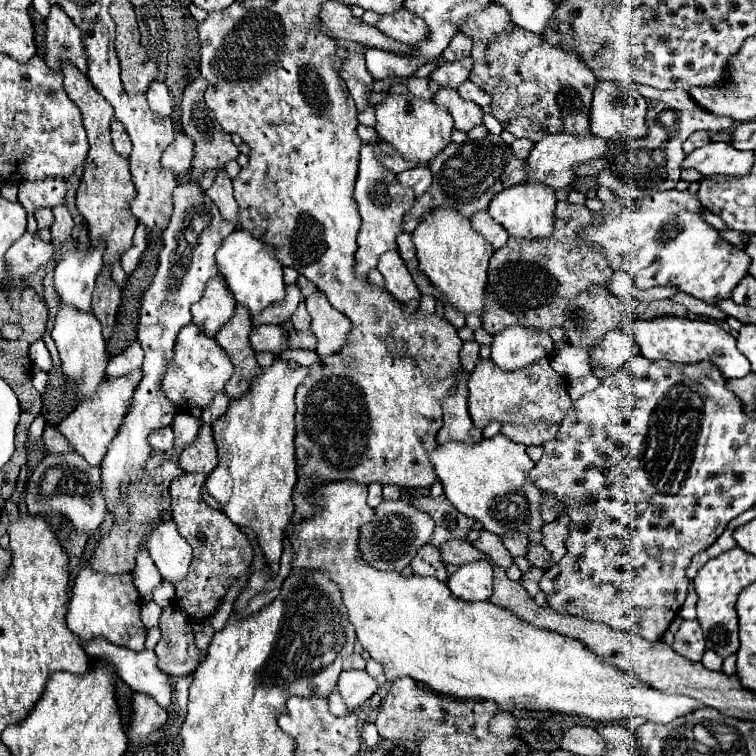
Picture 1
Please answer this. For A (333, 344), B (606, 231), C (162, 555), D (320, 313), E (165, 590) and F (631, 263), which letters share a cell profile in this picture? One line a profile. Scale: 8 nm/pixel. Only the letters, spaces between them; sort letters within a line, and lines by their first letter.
A D
B F
C
E

